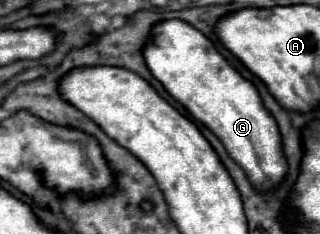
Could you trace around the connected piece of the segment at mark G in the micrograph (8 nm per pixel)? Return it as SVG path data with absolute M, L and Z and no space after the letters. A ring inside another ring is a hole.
M170 19L164 23L158 23L152 29L152 41L146 45L144 49L144 57L146 57L146 65L152 71L152 75L166 87L166 91L178 101L182 103L196 121L204 123L226 147L228 155L244 169L244 173L248 175L250 183L258 189L258 191L266 191L266 189L274 189L278 187L286 173L288 173L288 161L286 155L282 151L282 135L278 131L276 119L266 111L258 89L254 87L254 83L250 83L248 79L244 79L214 47L214 43L200 33L198 29L194 29L190 23L180 21L180 19Z

